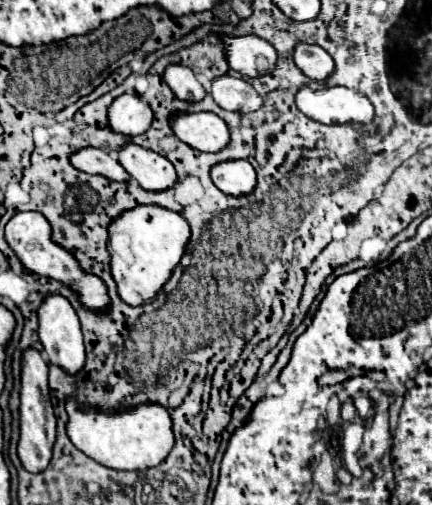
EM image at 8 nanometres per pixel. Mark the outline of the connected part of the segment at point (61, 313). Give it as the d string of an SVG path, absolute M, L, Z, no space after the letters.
M56 294L46 296L46 300L42 302L42 306L38 310L38 320L40 320L38 336L40 336L40 342L44 346L44 352L50 358L50 364L58 366L66 374L78 374L84 368L86 356L84 356L80 322L78 322L78 316L76 316L74 308L70 306L70 302L66 302L66 298L56 296Z

